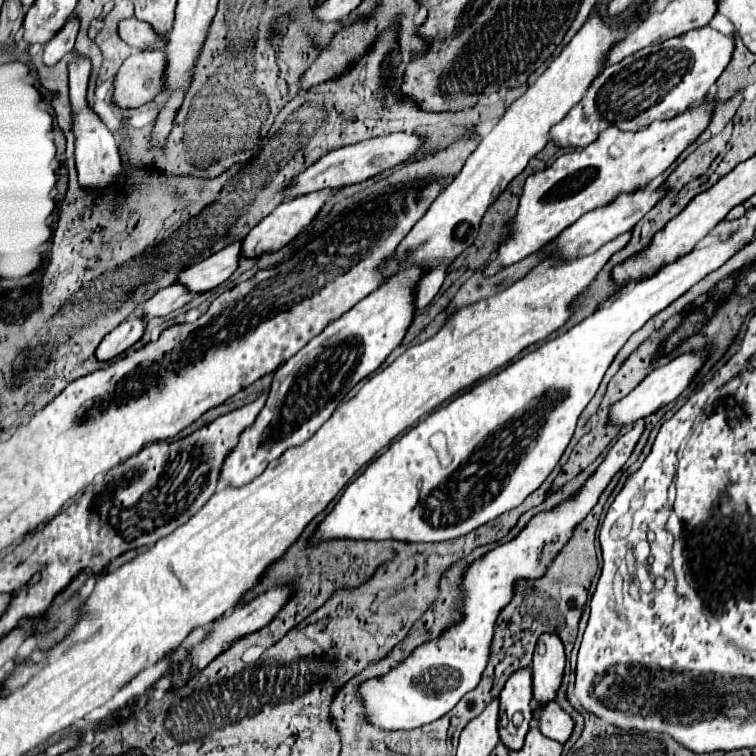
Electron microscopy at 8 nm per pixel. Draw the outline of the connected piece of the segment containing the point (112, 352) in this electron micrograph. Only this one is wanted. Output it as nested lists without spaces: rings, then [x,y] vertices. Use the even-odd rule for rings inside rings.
[[[128,318],[122,324],[118,324],[118,328],[114,328],[112,332],[108,332],[98,350],[96,350],[96,358],[98,360],[110,360],[118,354],[122,354],[126,348],[130,348],[132,344],[136,344],[146,330],[146,318]]]

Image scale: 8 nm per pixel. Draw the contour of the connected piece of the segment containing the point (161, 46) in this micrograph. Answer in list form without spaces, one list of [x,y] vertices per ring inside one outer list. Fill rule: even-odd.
[[[126,18],[118,26],[120,38],[136,50],[166,50],[168,36],[154,36],[154,28],[136,18]]]

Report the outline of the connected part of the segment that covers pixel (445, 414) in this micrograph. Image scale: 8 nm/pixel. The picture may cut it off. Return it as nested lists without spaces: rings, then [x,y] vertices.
[[[728,238],[702,250],[692,250],[690,254],[664,266],[652,278],[628,284],[616,294],[616,298],[600,306],[592,316],[562,336],[548,340],[500,372],[480,380],[470,390],[450,400],[446,406],[434,410],[428,418],[398,438],[344,490],[332,512],[318,524],[308,544],[320,544],[322,540],[334,538],[442,542],[464,536],[478,526],[498,518],[500,514],[520,506],[524,498],[532,494],[558,464],[574,434],[580,412],[596,394],[604,372],[612,364],[618,350],[626,344],[626,340],[654,314],[664,310],[670,302],[674,302],[698,280],[702,280],[708,272],[722,266],[740,248],[742,244],[734,244]]]

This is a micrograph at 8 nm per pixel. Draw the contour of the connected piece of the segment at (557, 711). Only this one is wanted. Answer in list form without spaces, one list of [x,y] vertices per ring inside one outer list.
[[[542,704],[542,708],[534,708],[534,722],[538,724],[540,732],[552,740],[558,740],[560,744],[564,744],[574,728],[572,718],[556,704]]]

